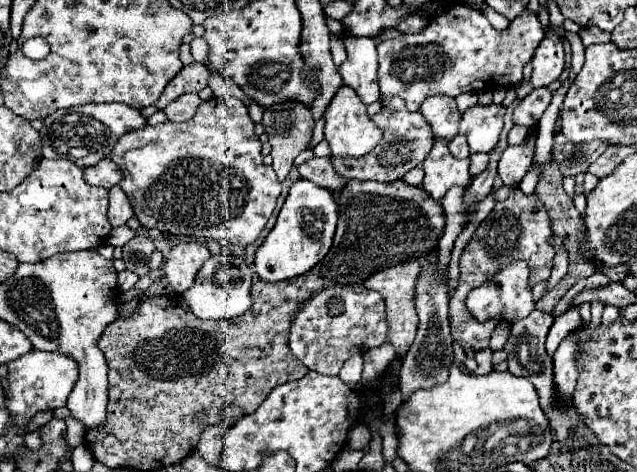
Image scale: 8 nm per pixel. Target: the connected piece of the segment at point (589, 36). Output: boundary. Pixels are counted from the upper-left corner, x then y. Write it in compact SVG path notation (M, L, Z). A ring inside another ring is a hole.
M589 26L589 28L581 28L581 30L579 30L579 38L581 38L583 46L591 46L591 44L609 42L609 40L611 40L611 34L605 32L605 30L597 30L597 28Z

